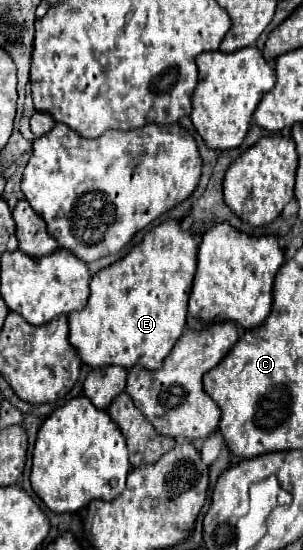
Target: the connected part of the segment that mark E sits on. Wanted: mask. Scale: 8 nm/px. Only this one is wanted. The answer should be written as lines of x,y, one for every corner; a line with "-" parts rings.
168,219
148,231
144,239
126,257
98,271
90,281
90,297
86,307
68,315
70,343
74,345
82,361
94,369
106,365
120,365
126,369
142,365
150,371
160,369
186,327
188,297
196,275
196,255
198,241
194,239
194,235
182,229
180,221

